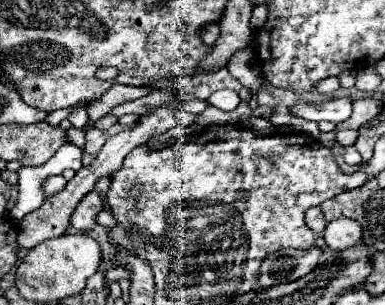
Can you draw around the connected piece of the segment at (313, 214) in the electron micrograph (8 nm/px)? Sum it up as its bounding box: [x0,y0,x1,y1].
[306,207,326,233]

